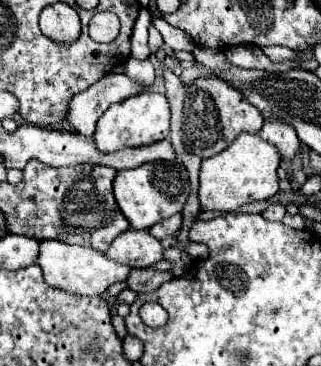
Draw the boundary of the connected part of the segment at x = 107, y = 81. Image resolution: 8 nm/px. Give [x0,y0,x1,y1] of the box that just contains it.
[66,74,144,136]

